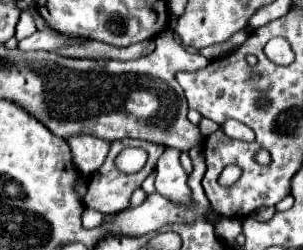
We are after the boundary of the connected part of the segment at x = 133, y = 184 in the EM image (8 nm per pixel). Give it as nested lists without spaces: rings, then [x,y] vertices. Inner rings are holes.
[[[123,139],[123,141],[113,141],[111,143],[111,149],[109,149],[109,153],[107,153],[107,159],[105,159],[105,163],[91,175],[91,181],[87,183],[87,195],[85,195],[85,205],[87,207],[91,207],[91,209],[97,209],[97,211],[101,211],[101,213],[119,213],[119,211],[123,211],[127,205],[129,205],[129,199],[131,199],[131,193],[135,191],[135,189],[139,189],[139,185],[143,183],[143,179],[155,169],[155,165],[157,165],[157,161],[159,161],[159,157],[163,155],[163,147],[159,147],[159,145],[155,145],[155,143],[149,143],[149,141],[135,141],[135,139]],[[125,147],[141,147],[141,149],[145,149],[147,153],[149,153],[149,159],[147,159],[147,163],[145,163],[145,167],[139,171],[139,173],[133,173],[133,175],[123,175],[123,173],[119,173],[117,169],[115,169],[115,165],[113,165],[113,159],[117,157],[117,153],[121,151],[121,149],[125,149]]]

